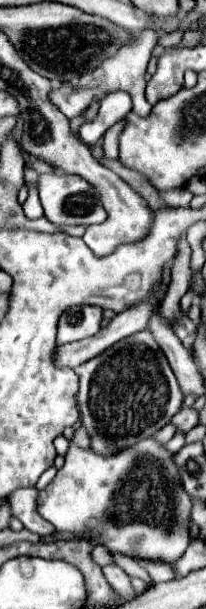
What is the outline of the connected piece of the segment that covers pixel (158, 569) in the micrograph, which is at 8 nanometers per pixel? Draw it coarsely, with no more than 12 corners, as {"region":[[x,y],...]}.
{"region":[[140,562],[154,582],[176,578],[170,564]]}

